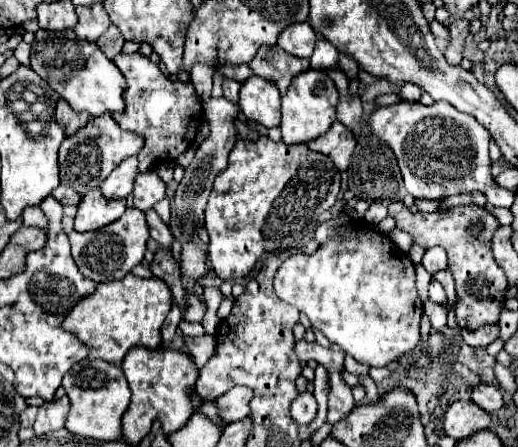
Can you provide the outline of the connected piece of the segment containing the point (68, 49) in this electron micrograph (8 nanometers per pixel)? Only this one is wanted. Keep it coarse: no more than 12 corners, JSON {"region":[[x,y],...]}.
{"region":[[38,29],[30,67],[74,111],[124,109],[124,75],[72,29]]}

